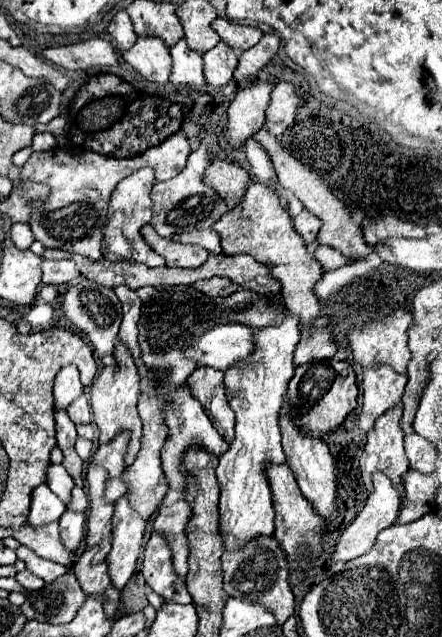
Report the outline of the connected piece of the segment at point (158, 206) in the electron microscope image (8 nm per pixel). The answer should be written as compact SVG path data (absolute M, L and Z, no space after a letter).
M201 145L197 151L193 151L187 159L185 169L173 177L171 181L155 183L151 189L151 201L153 201L153 219L151 225L155 231L163 237L171 237L179 231L191 231L191 229L207 229L215 221L219 221L221 215L225 215L229 209L223 203L223 199L203 183L203 171L209 167L211 155L205 145Z

